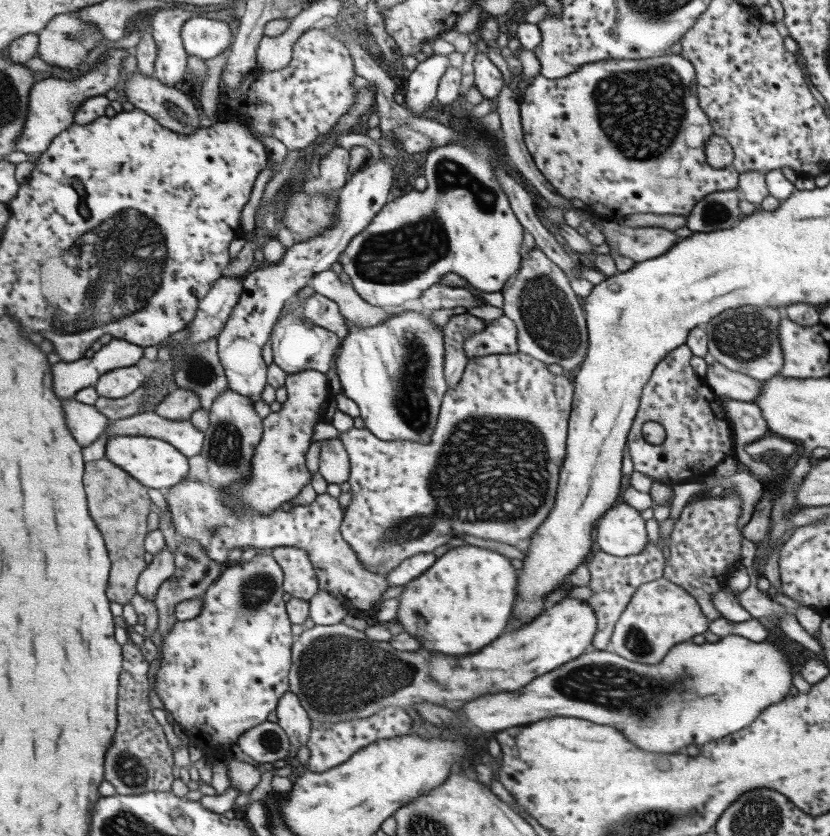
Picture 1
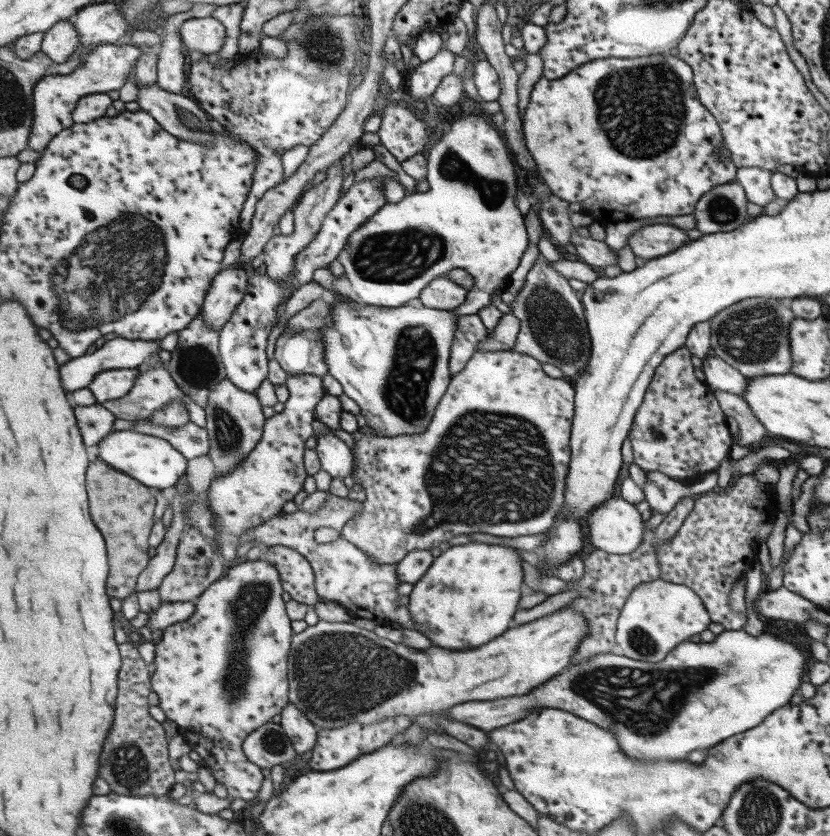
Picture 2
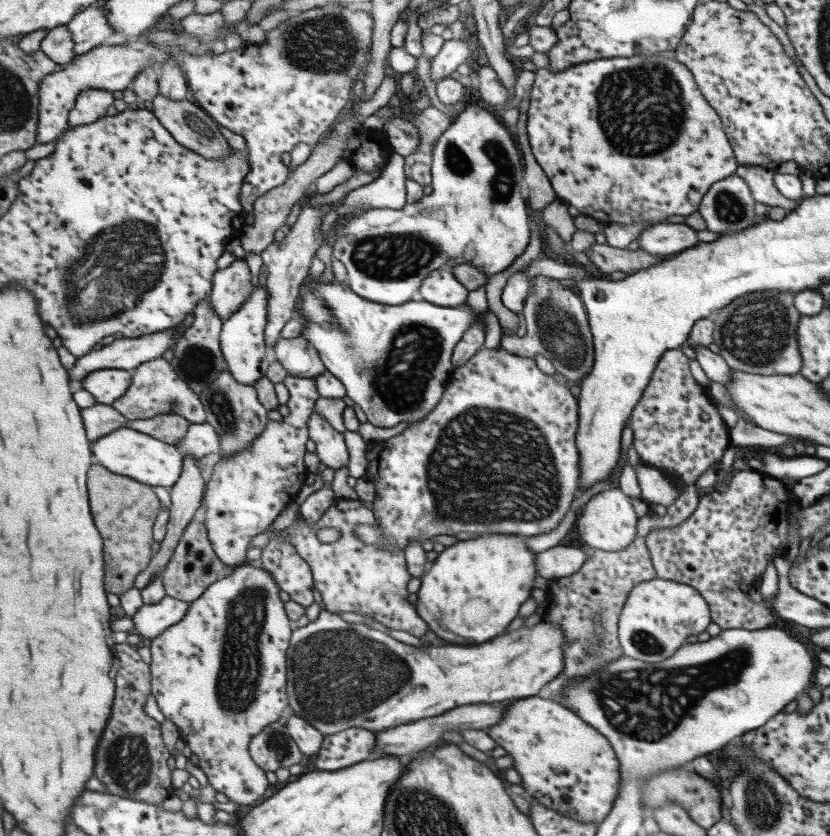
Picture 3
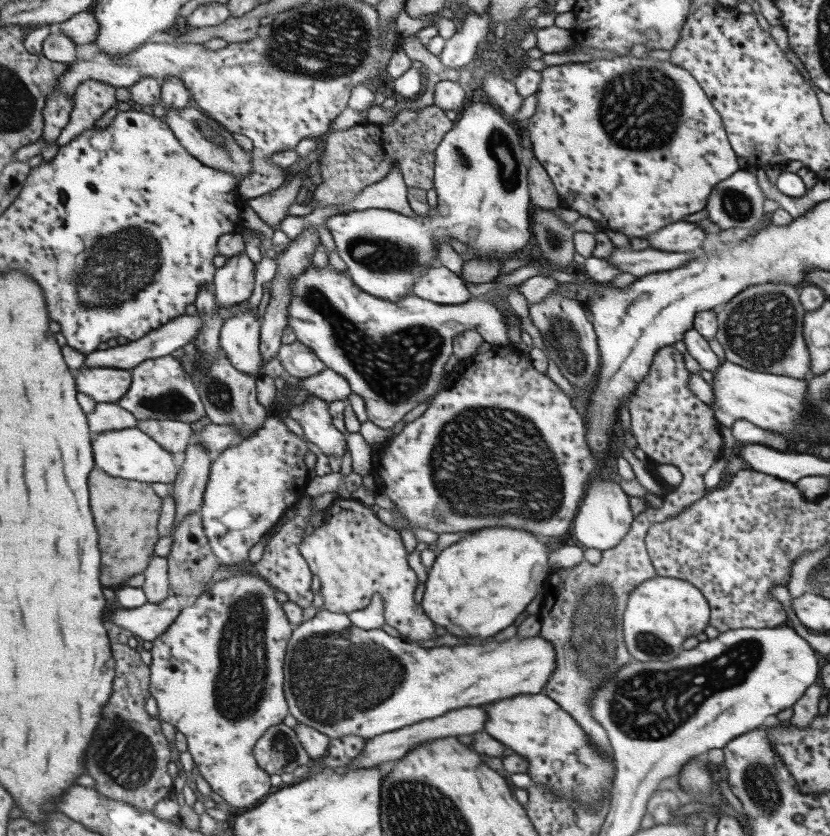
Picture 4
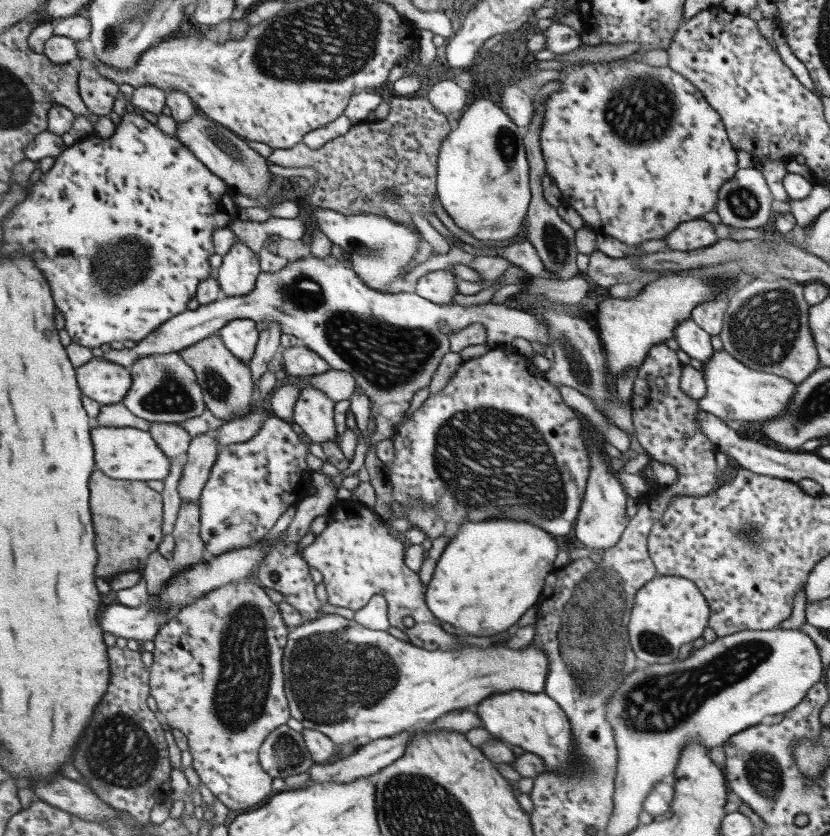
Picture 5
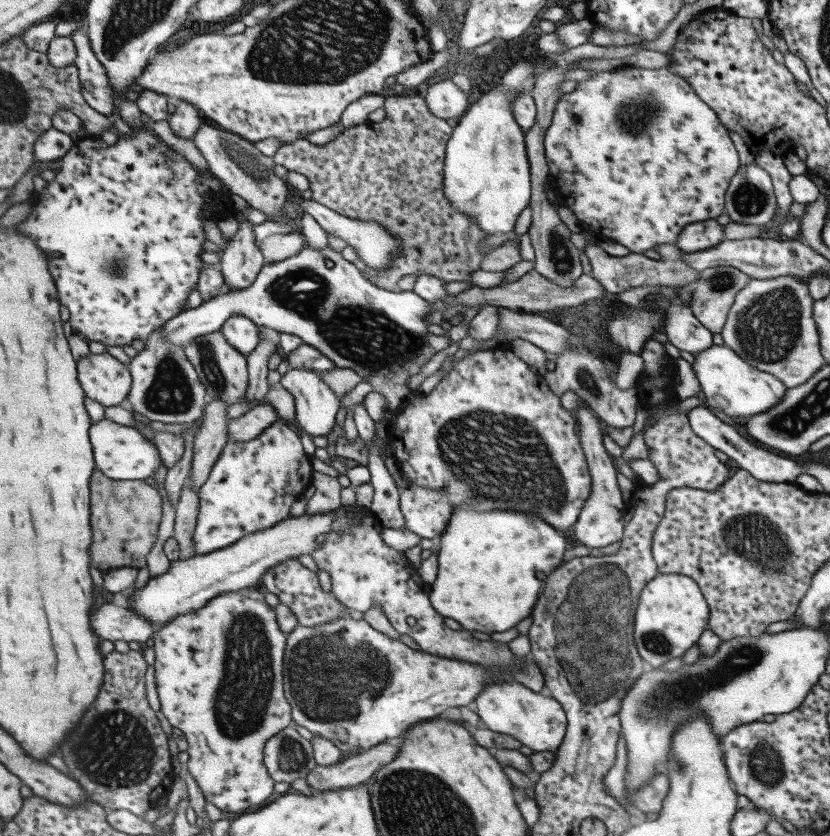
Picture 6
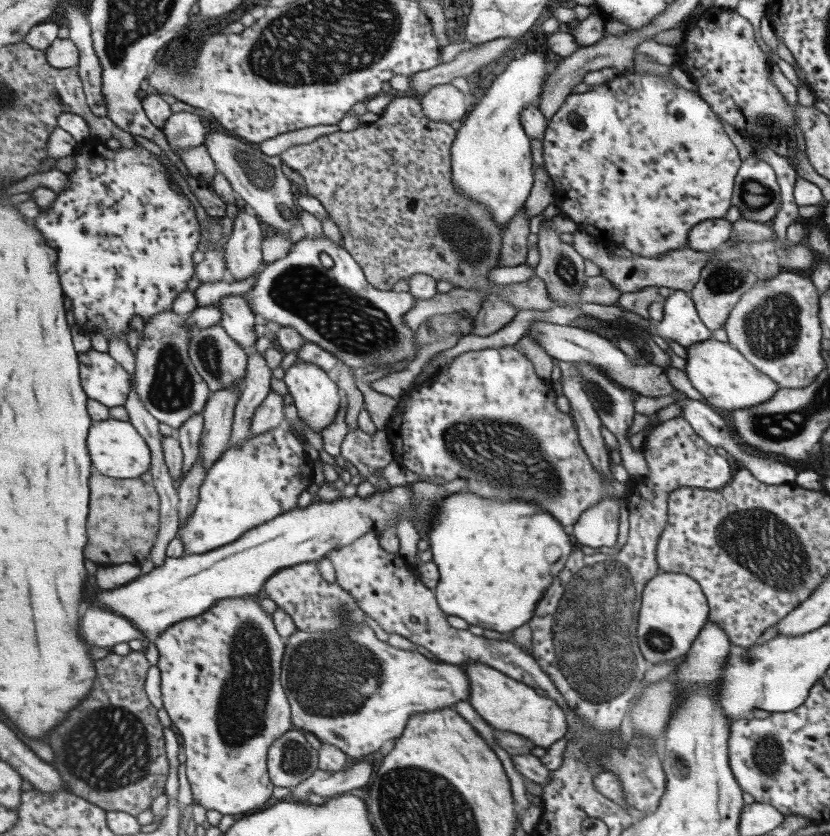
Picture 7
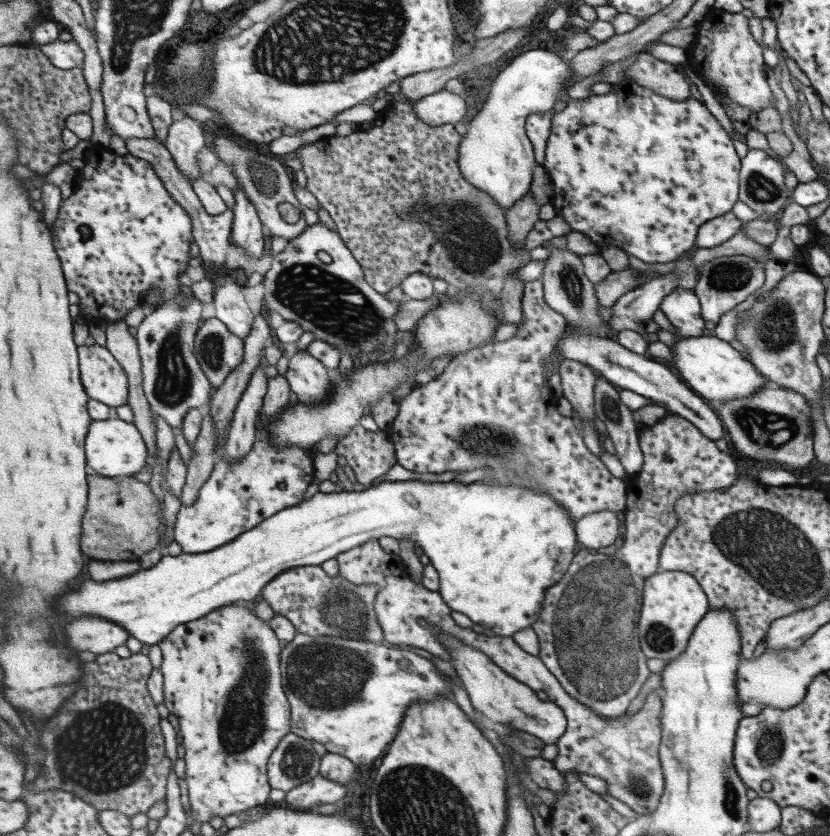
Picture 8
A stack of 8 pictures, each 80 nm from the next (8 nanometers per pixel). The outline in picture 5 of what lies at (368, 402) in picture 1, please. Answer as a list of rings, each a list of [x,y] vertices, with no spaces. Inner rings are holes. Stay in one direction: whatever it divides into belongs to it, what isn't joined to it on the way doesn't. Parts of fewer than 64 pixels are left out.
[[[311,254],[305,258],[288,262],[281,270],[274,274],[263,272],[257,279],[253,292],[238,297],[225,297],[208,305],[200,305],[197,309],[187,310],[180,315],[169,319],[160,328],[153,331],[145,340],[135,347],[120,350],[111,349],[105,352],[102,348],[91,348],[93,357],[105,357],[110,361],[131,368],[132,364],[140,358],[157,353],[181,352],[208,336],[219,333],[231,321],[246,319],[255,322],[278,322],[284,333],[291,334],[305,341],[305,346],[313,349],[321,358],[325,359],[333,369],[352,372],[356,377],[357,388],[371,400],[371,416],[376,422],[376,434],[371,436],[372,444],[379,444],[380,440],[391,439],[397,432],[397,426],[404,420],[405,412],[411,406],[415,394],[429,386],[441,358],[451,352],[451,335],[445,334],[441,326],[463,330],[473,323],[483,323],[488,334],[488,344],[491,346],[510,346],[515,338],[524,338],[532,343],[545,344],[553,348],[550,326],[533,313],[516,310],[502,304],[472,305],[471,307],[459,305],[435,304],[416,292],[400,292],[399,294],[386,293],[371,288],[365,281],[357,276],[351,262],[333,258],[329,255],[319,258]]]

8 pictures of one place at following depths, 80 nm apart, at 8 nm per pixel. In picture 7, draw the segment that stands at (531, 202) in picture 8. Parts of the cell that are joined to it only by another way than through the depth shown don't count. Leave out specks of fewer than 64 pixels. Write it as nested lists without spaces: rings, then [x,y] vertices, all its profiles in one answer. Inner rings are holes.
[[[527,206],[521,207],[519,212],[515,214],[515,219],[503,231],[504,247],[498,264],[499,268],[514,267],[527,262],[527,252],[531,247],[529,237],[535,230],[536,220],[527,214]]]

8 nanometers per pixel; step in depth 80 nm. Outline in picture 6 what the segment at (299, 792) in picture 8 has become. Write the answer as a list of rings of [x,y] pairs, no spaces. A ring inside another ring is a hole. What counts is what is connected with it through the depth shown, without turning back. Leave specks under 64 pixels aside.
[[[381,743],[367,751],[357,753],[339,764],[317,765],[306,778],[312,790],[337,790],[365,784],[375,777],[375,773],[395,760],[399,746]]]

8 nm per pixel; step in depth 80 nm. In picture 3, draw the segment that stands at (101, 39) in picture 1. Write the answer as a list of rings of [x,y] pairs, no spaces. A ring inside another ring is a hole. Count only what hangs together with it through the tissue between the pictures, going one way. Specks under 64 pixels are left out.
[[[66,25],[51,29],[42,42],[42,52],[60,67],[67,66],[76,59],[73,33]]]

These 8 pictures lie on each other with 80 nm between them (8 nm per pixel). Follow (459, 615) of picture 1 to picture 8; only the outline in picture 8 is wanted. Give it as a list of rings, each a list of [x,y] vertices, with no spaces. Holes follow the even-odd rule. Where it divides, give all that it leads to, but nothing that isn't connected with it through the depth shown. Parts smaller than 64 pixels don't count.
[[[407,480],[407,482],[381,482],[376,486],[366,486],[362,492],[333,492],[331,494],[323,494],[317,492],[308,500],[304,500],[301,504],[287,510],[277,513],[275,516],[264,520],[256,528],[245,532],[239,539],[233,540],[232,543],[225,544],[224,547],[216,548],[211,552],[199,554],[187,554],[181,552],[180,555],[170,556],[165,554],[164,557],[153,568],[141,569],[139,572],[119,578],[119,580],[105,580],[105,582],[97,582],[97,580],[85,580],[81,582],[79,588],[73,588],[71,592],[65,594],[65,600],[59,600],[59,612],[69,614],[69,616],[101,616],[107,618],[111,622],[120,624],[126,628],[133,637],[138,639],[142,644],[146,645],[161,645],[162,642],[181,624],[191,622],[192,620],[199,620],[204,616],[211,615],[219,608],[229,607],[231,605],[247,604],[251,605],[258,601],[264,592],[264,588],[272,582],[276,576],[289,569],[301,566],[319,566],[331,558],[337,558],[342,552],[352,550],[369,543],[369,541],[378,541],[383,537],[391,537],[399,542],[407,539],[423,550],[423,553],[430,559],[432,566],[441,574],[440,587],[441,596],[445,602],[449,602],[451,610],[457,610],[461,614],[467,614],[468,618],[476,625],[483,628],[490,629],[495,635],[512,637],[518,632],[522,632],[526,628],[533,627],[540,619],[541,611],[543,611],[543,604],[545,603],[547,590],[549,587],[555,586],[561,582],[564,572],[568,570],[568,566],[574,558],[575,552],[575,530],[574,524],[565,512],[565,508],[561,510],[561,504],[555,502],[555,498],[551,498],[547,492],[537,492],[537,490],[529,490],[517,484],[461,484],[461,482],[421,482],[421,480]]]

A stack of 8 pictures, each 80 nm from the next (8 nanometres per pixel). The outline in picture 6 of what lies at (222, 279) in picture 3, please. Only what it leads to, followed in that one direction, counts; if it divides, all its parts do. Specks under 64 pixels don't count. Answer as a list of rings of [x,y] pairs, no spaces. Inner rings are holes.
[[[240,222],[239,232],[226,243],[219,257],[221,272],[233,291],[249,288],[267,264],[256,241],[256,225]]]

